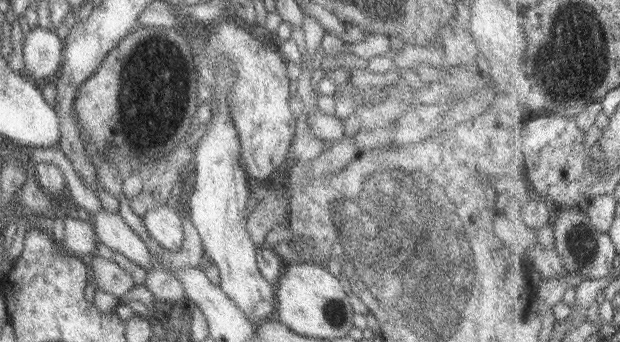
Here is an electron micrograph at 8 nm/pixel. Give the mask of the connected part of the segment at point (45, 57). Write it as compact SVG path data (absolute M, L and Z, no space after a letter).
M36 26L23 35L22 75L35 84L53 81L61 66L61 40L56 32Z

